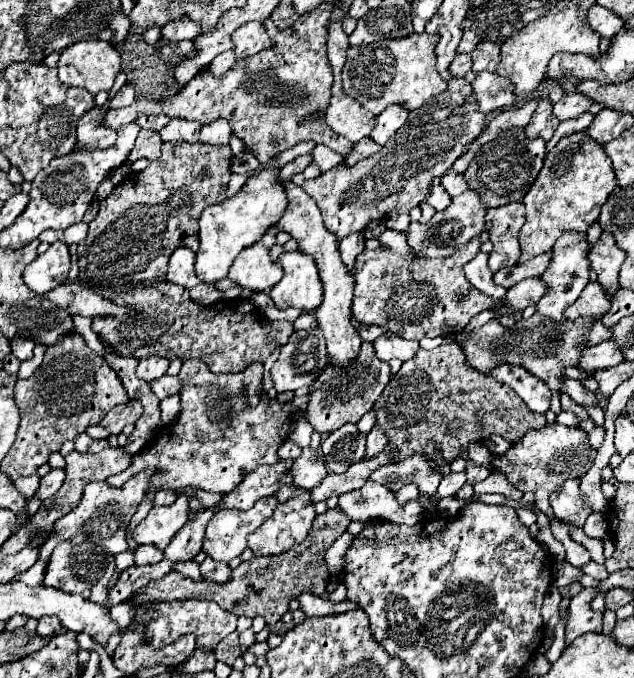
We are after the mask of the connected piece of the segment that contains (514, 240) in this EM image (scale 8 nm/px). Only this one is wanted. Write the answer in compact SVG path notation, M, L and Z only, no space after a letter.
M513 202L507 206L491 208L485 216L485 228L489 230L489 240L493 250L489 254L489 270L497 272L505 266L517 266L521 258L519 230L525 222L525 206Z

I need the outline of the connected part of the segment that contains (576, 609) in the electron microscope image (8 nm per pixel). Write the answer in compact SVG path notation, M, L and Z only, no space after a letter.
M585 588L571 600L571 604L567 608L569 618L567 618L567 626L565 626L567 644L571 644L577 636L581 636L585 632L601 632L603 614L591 610L591 600L595 596L597 596L597 588Z

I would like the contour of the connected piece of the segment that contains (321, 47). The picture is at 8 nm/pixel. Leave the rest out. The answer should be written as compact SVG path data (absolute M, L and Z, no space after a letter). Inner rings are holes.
M323 2L317 10L307 16L301 16L293 26L279 30L273 22L263 22L273 46L257 52L253 58L243 58L233 64L229 72L221 78L209 76L207 70L199 72L177 96L165 102L153 102L137 98L131 106L121 110L107 110L105 126L119 130L121 126L133 122L141 112L145 114L167 114L169 118L187 118L209 124L215 118L227 118L231 130L239 136L247 150L265 164L269 158L279 156L283 150L299 144L301 140L313 140L329 146L343 158L351 152L353 144L335 134L325 124L325 108L331 98L333 70L327 60L325 40L327 40L327 20L333 4ZM299 34L305 34L299 46Z

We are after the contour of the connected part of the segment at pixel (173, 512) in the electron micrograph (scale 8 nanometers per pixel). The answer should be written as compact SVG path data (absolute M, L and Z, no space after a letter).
M179 494L171 506L153 506L147 518L135 528L135 542L155 544L163 550L189 520L189 500L187 494Z

